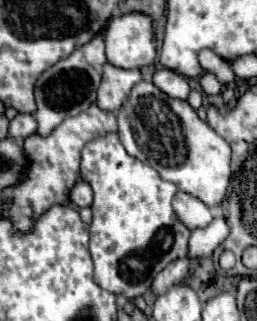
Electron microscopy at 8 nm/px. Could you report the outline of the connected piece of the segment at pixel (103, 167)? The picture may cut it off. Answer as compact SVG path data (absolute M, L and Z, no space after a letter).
M108 134L104 138L96 138L84 146L80 178L92 186L94 202L92 214L94 220L90 224L90 254L94 260L94 280L100 288L122 294L126 298L142 296L150 290L152 278L166 268L172 260L184 258L188 254L188 236L190 230L176 218L172 210L172 198L176 194L176 184L162 180L162 176L148 164L128 156L124 146L118 140L118 134Z

